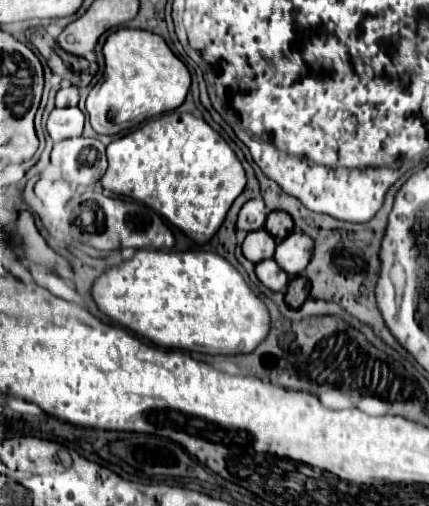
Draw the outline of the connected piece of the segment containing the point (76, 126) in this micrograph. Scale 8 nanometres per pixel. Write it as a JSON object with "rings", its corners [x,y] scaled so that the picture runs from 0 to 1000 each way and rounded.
{"rings":[[[182,211],[126,215],[112,231],[107,251],[126,283],[159,271],[182,271],[191,267],[191,255],[196,255],[196,223]]]}

